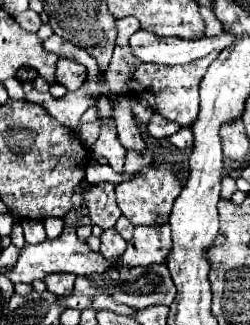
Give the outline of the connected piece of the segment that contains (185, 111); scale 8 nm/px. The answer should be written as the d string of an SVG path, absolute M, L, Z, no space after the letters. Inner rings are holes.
M123 17L123 19L117 21L119 35L117 35L116 45L109 63L109 73L105 71L105 83L109 85L109 93L113 93L113 95L121 95L121 93L143 95L143 93L165 91L167 93L167 105L157 105L155 113L159 113L161 117L165 117L169 121L177 121L181 127L191 129L191 125L193 125L193 121L197 119L197 113L199 113L199 83L201 83L201 77L205 75L205 69L217 59L219 53L213 51L209 57L203 57L203 59L187 63L187 65L175 65L175 67L143 63L133 55L133 51L129 47L129 37L139 29L141 29L141 23L135 17Z

